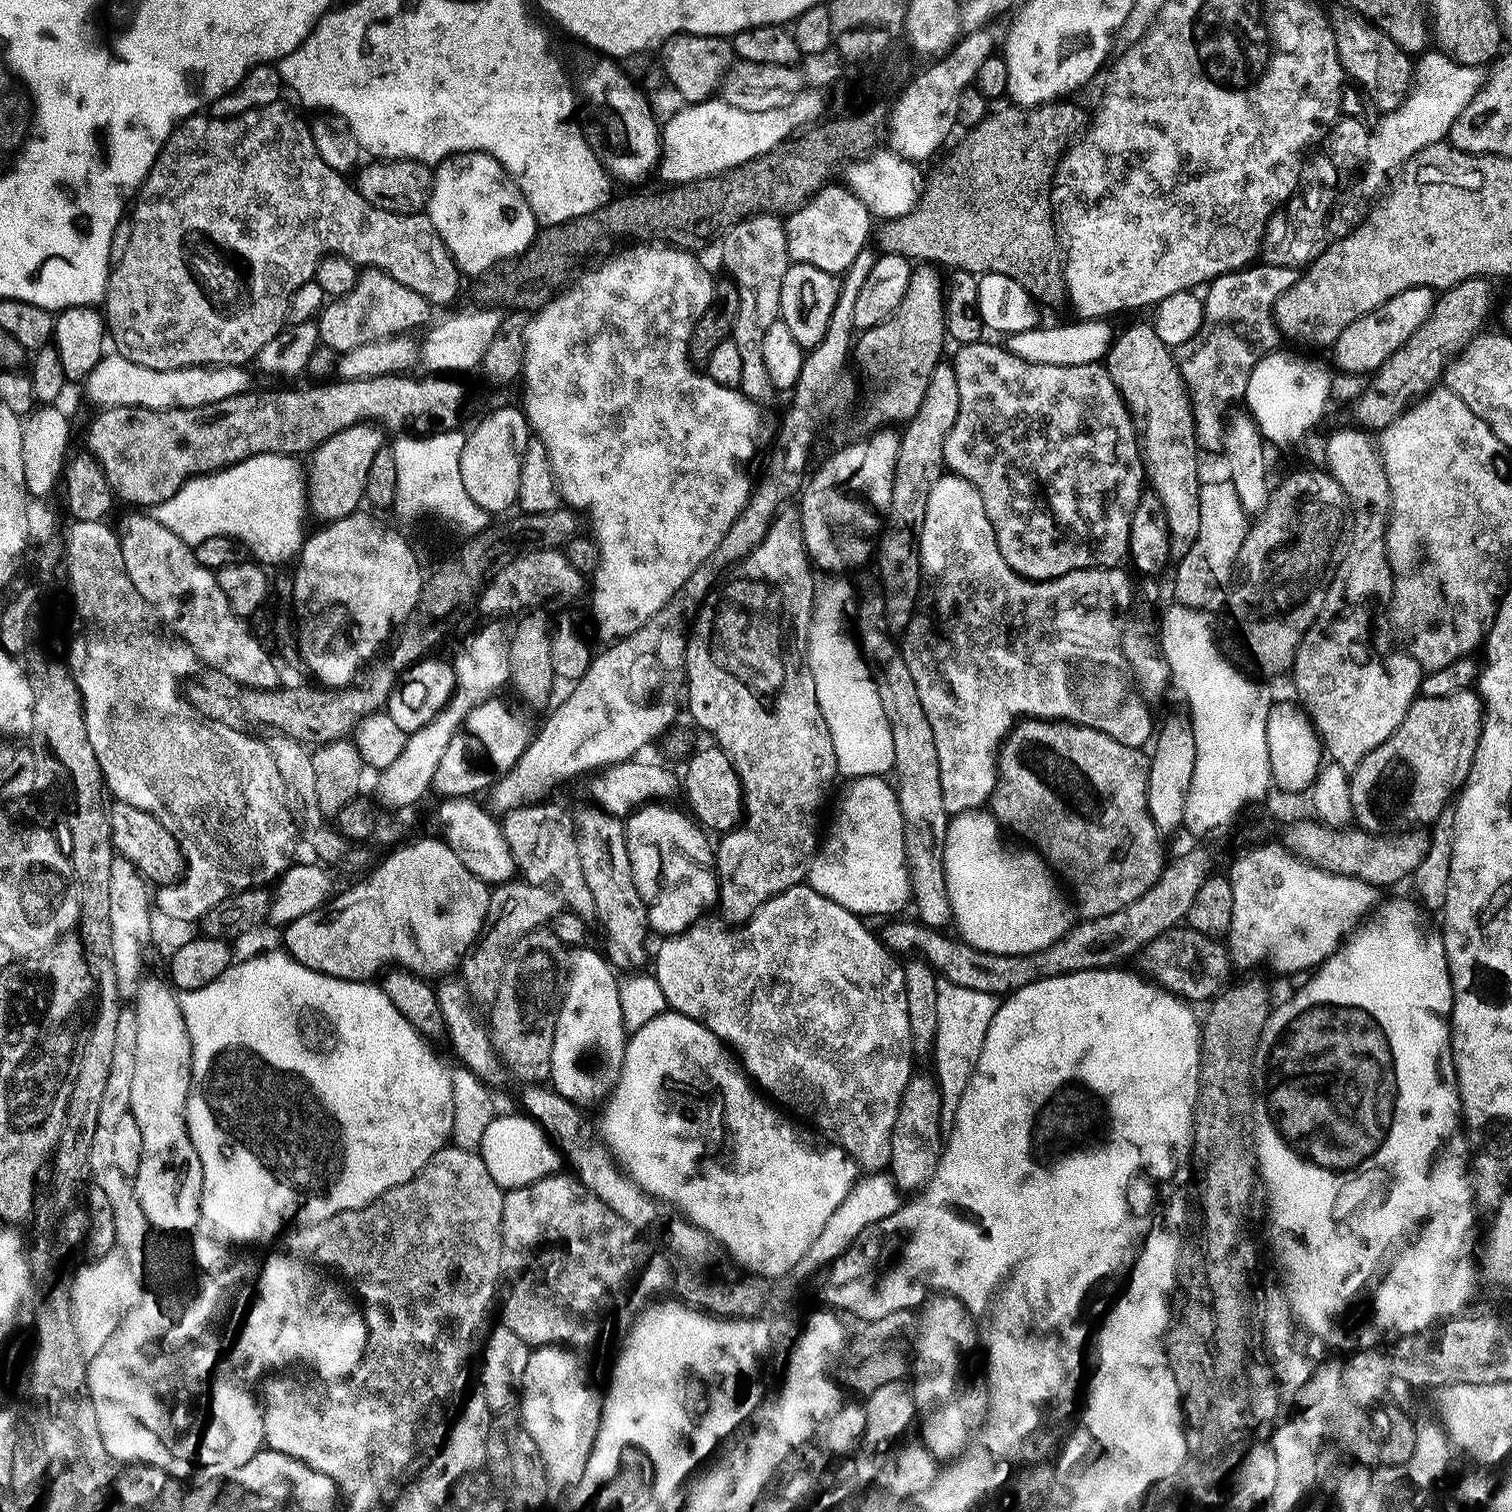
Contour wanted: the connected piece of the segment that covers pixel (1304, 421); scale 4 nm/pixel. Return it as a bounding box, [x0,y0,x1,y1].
[1246,351,1332,448]

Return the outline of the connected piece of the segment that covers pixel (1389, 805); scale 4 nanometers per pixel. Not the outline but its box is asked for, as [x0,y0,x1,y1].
[1351,690,1485,834]

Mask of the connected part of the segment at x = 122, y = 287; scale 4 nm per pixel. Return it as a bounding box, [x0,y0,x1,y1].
[102,102,462,371]

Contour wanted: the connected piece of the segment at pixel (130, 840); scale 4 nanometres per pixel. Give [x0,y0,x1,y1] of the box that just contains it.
[108,803,186,886]

